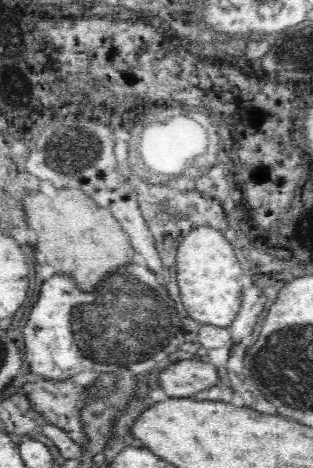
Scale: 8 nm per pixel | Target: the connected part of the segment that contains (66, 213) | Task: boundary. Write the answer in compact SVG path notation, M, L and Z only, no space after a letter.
M77 188L57 189L54 198L41 191L28 192L24 198L28 226L37 236L36 248L44 254L44 262L52 264L56 274L70 274L78 288L90 292L110 270L129 265L135 260L130 235L110 208L98 207L94 200Z

